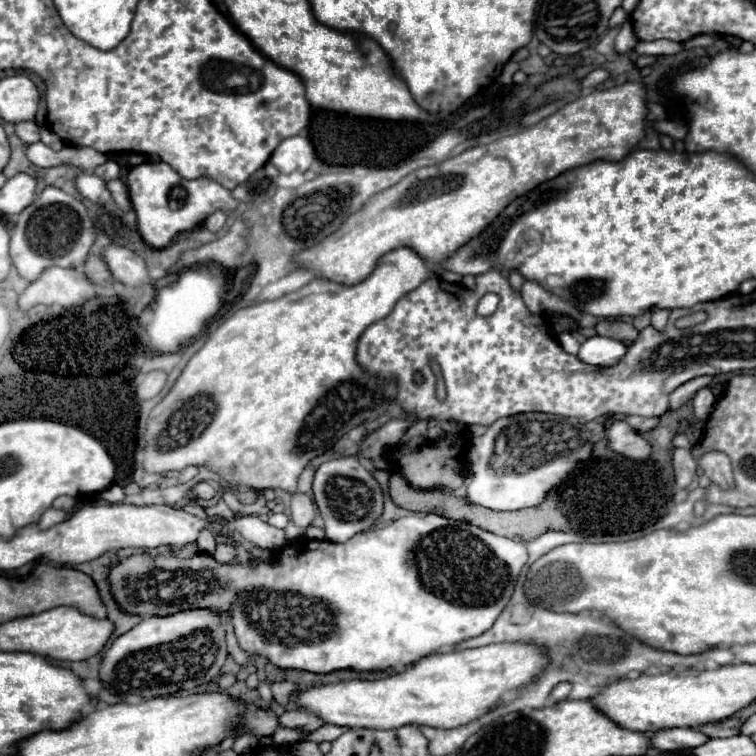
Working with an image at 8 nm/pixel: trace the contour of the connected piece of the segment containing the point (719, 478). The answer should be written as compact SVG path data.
M707 452L699 458L699 466L705 472L705 476L717 484L721 490L731 490L733 486L733 472L729 456L723 452Z

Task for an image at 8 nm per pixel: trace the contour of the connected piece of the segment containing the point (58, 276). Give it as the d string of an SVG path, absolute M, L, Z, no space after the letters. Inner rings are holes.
M55 266L45 270L39 280L27 286L19 296L19 308L31 310L37 304L61 304L65 308L81 306L81 302L87 302L97 294L101 294L101 288L93 284L85 272Z

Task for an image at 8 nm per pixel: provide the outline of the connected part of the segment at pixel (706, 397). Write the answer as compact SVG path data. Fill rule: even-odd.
M703 388L695 394L693 398L693 412L697 418L701 420L707 420L709 412L713 410L713 404L715 404L715 398L713 398L713 392L709 388Z

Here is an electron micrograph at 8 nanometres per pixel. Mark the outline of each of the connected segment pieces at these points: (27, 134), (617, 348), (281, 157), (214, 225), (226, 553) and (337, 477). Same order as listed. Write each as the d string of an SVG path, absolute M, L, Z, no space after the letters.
M19 122L15 126L15 132L17 136L25 142L25 144L33 144L33 142L39 142L39 128L35 122Z
M593 336L581 344L579 360L591 366L615 366L625 356L627 346L619 340L605 338L605 336Z
M291 136L283 140L271 154L271 162L281 174L291 174L295 170L307 172L315 160L315 148L307 136Z
M219 210L219 212L211 214L211 216L205 220L205 228L211 230L211 232L219 232L219 230L225 226L225 220L227 220L227 214Z
M219 544L215 554L213 554L213 558L217 562L221 562L221 564L229 564L229 562L235 560L235 547L229 546L229 544Z
M355 456L323 462L315 472L313 494L325 520L325 538L329 542L347 542L353 534L373 528L383 514L383 490Z

